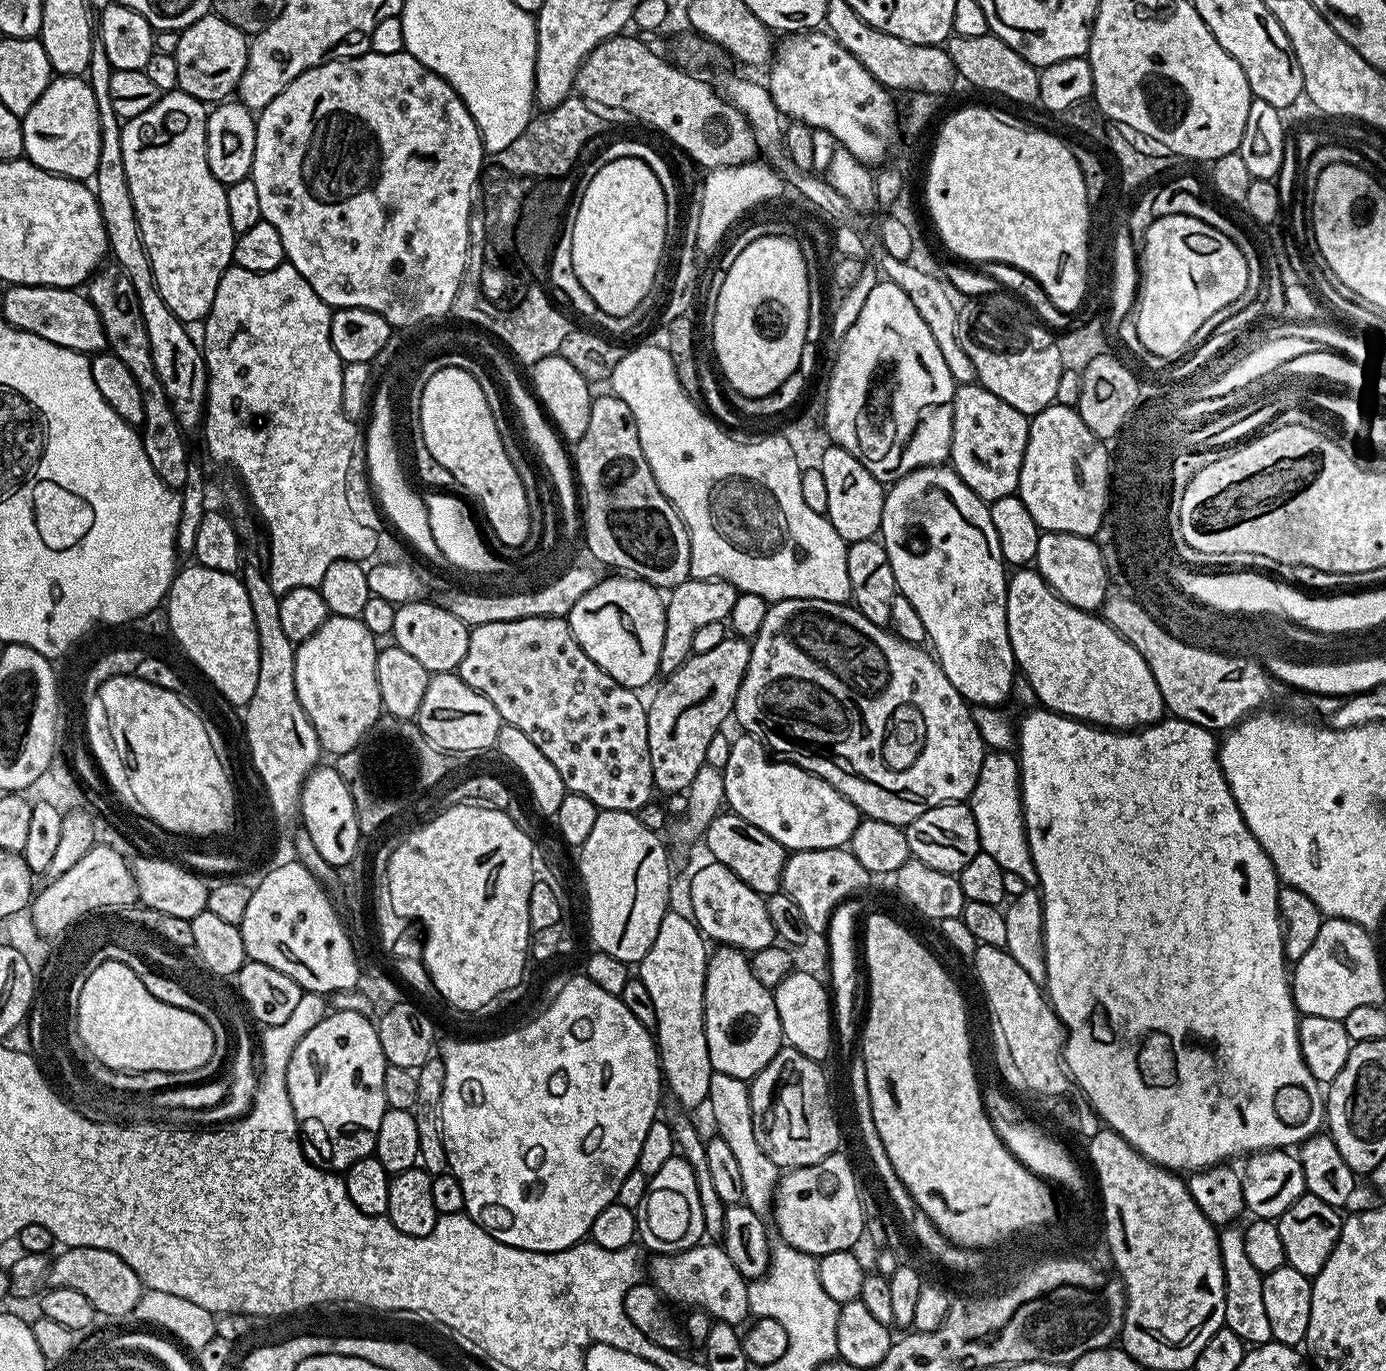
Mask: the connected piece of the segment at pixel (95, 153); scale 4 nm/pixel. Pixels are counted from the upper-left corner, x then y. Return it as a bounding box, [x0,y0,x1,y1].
[22,76,102,181]

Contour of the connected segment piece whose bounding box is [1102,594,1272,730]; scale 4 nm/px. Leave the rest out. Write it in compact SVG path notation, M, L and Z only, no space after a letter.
M1127 594L1109 595L1104 602L1102 619L1146 658L1146 666L1150 666L1158 690L1162 690L1165 709L1175 719L1194 722L1203 728L1227 730L1267 705L1264 703L1272 692L1268 685L1270 676L1256 661L1239 654L1202 650L1182 642L1164 624L1154 622L1144 607Z

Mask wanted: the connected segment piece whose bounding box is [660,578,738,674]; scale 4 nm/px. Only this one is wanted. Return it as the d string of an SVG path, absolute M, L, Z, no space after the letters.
M691 578L667 593L664 606L666 634L662 638L662 654L660 655L661 673L672 673L687 662L688 657L693 654L694 633L701 626L707 626L709 622L719 620L727 621L728 615L734 610L737 595L736 588L724 580L694 580Z

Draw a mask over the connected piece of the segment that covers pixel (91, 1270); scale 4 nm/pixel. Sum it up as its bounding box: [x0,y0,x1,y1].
[48,1246,142,1317]

